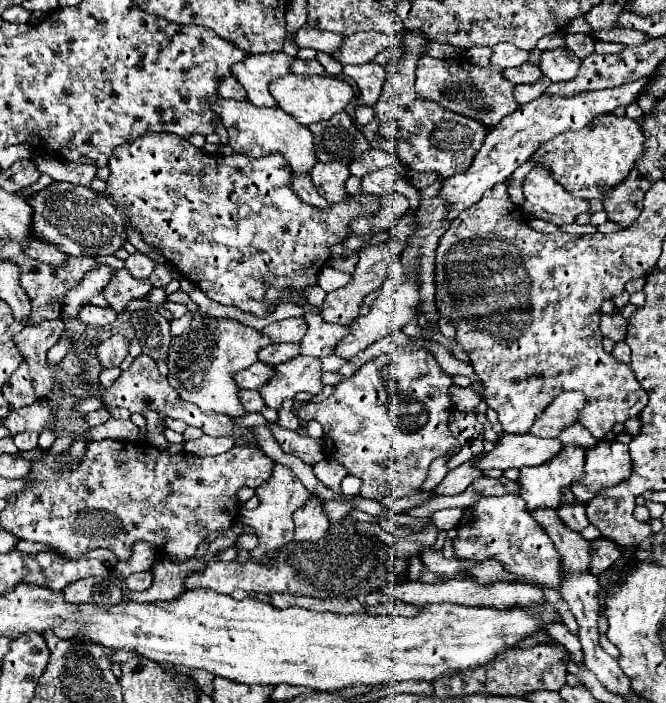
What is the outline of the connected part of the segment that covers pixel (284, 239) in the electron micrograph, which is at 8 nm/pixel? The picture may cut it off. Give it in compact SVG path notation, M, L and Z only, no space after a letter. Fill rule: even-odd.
M144 133L144 137L138 137L132 143L124 143L120 147L114 149L112 157L110 157L110 177L106 181L106 197L98 199L96 191L92 191L90 187L82 187L82 185L72 185L72 183L52 183L46 189L38 191L28 203L34 209L34 223L32 223L32 231L38 239L48 241L48 243L56 243L60 245L60 249L64 253L70 253L72 257L76 255L86 255L86 257L102 257L102 255L112 255L116 249L122 247L124 239L126 239L126 221L132 221L132 225L136 225L136 229L142 233L144 241L148 245L154 245L162 251L162 255L192 283L196 283L210 299L222 303L222 305L234 305L240 307L242 311L254 313L258 317L266 317L268 315L268 305L262 301L266 287L274 287L274 289L300 289L300 287L308 287L308 285L316 285L318 281L318 273L324 267L324 263L330 259L330 249L336 243L342 243L348 235L348 225L352 219L360 217L360 215L370 215L378 209L378 197L376 195L350 195L350 199L346 203L336 203L332 205L332 209L328 211L320 211L314 209L310 205L306 205L304 201L300 201L300 197L296 195L296 191L292 189L292 169L288 165L288 161L282 155L266 155L260 159L250 159L246 155L234 153L234 155L220 155L220 153L204 153L202 149L196 149L188 139L176 137L174 133Z

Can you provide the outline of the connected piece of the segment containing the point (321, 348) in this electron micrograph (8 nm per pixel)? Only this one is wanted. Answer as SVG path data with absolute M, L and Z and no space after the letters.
M308 311L304 317L308 321L308 333L300 343L300 347L302 347L300 351L304 355L312 355L312 357L336 355L336 353L332 353L332 349L336 349L336 345L340 345L340 337L344 337L344 333L348 333L348 325L326 323L314 311Z

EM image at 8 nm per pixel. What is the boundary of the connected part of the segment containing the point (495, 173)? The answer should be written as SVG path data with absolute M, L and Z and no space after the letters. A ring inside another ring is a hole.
M642 77L640 81L630 81L624 83L620 87L612 87L612 89L604 89L604 91L588 91L588 93L578 93L576 97L538 97L536 101L530 101L526 105L520 105L514 113L506 115L500 125L496 125L482 149L476 153L472 165L456 175L456 177L448 177L442 185L440 197L450 205L450 219L456 219L458 213L462 213L464 209L468 209L472 203L480 201L480 197L484 195L486 189L506 181L518 165L522 165L524 161L530 159L530 155L538 149L538 145L554 139L556 135L564 133L564 131L578 131L584 125L588 125L594 117L604 115L604 113L612 113L616 107L626 107L630 103L634 103L640 95L640 91L648 85L650 77Z

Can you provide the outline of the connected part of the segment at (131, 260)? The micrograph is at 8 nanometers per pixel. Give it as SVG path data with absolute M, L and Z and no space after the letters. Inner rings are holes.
M136 251L134 255L130 255L130 257L126 259L126 269L128 269L134 277L138 277L138 279L148 277L148 275L154 271L154 267L156 267L154 259L150 259L148 255L144 255L142 251Z

